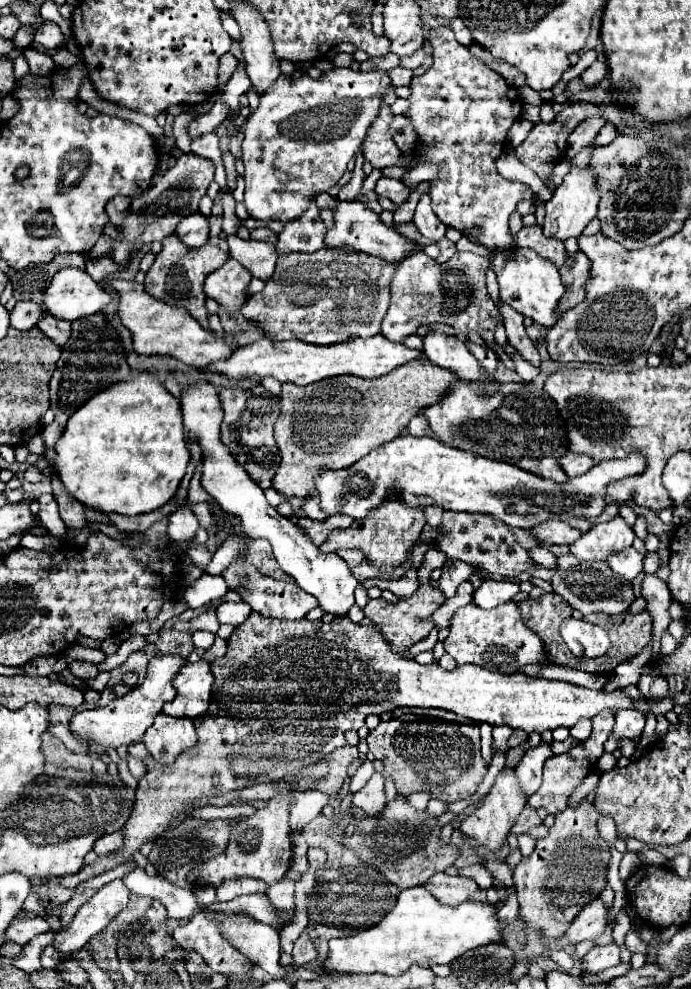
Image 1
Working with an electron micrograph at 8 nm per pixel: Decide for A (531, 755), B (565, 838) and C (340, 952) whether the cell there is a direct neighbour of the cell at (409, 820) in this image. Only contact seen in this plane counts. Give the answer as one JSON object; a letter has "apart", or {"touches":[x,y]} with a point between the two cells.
{"A":"apart","B":"apart","C":{"touches":[411,887]}}

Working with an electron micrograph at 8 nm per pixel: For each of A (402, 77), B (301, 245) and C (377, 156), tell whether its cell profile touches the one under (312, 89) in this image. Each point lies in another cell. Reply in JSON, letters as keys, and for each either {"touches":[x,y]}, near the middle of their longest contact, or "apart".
{"A":{"touches":[388,78]},"B":{"touches":[301,214]},"C":{"touches":[369,126]}}

